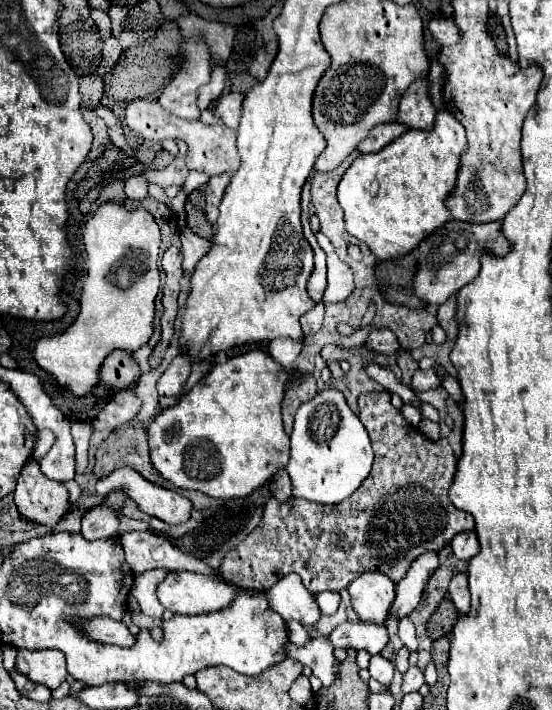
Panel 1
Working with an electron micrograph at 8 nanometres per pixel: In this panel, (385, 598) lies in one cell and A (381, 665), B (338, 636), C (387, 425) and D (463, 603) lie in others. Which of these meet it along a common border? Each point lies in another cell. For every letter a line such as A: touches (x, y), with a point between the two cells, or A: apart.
A: apart
B: touches (371, 621)
C: touches (373, 571)
D: apart

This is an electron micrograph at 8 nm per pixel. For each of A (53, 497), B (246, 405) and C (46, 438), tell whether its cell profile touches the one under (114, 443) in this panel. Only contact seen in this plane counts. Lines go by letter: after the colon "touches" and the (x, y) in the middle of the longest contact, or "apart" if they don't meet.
A: apart
B: touches (153, 464)
C: apart

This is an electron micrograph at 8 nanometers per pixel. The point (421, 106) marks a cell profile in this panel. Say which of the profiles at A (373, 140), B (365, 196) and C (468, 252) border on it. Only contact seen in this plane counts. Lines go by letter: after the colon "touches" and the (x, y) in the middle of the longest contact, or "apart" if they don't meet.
A: touches (400, 124)
B: touches (420, 129)
C: apart

